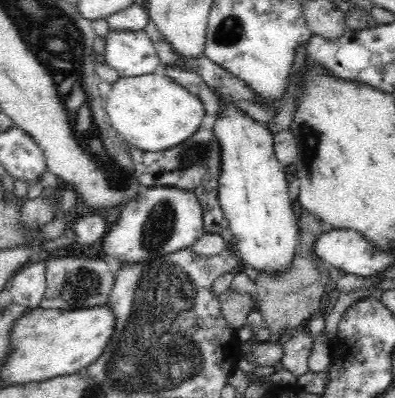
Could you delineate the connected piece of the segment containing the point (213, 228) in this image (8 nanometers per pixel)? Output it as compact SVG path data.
M205 117L199 130L181 145L173 146L163 152L147 152L130 147L130 156L134 162L136 180L142 186L150 188L167 186L178 188L178 190L193 191L203 213L205 234L221 235L225 245L231 246L234 238L218 200L218 178L222 160L220 160L220 144L215 139L214 130L212 118Z

